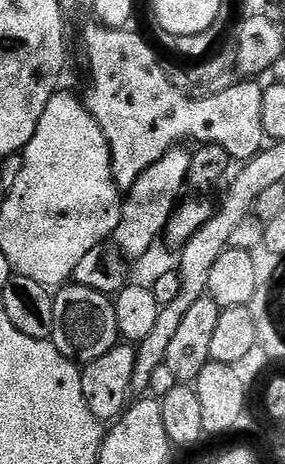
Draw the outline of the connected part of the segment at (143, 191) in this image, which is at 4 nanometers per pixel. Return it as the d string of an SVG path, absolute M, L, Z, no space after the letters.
M186 147L169 149L159 161L148 167L148 171L140 175L140 179L136 179L136 183L125 194L122 218L114 231L112 241L127 258L144 256L153 247L154 240L163 236L170 216L183 200L182 189L187 188L186 176L191 156L191 150Z

